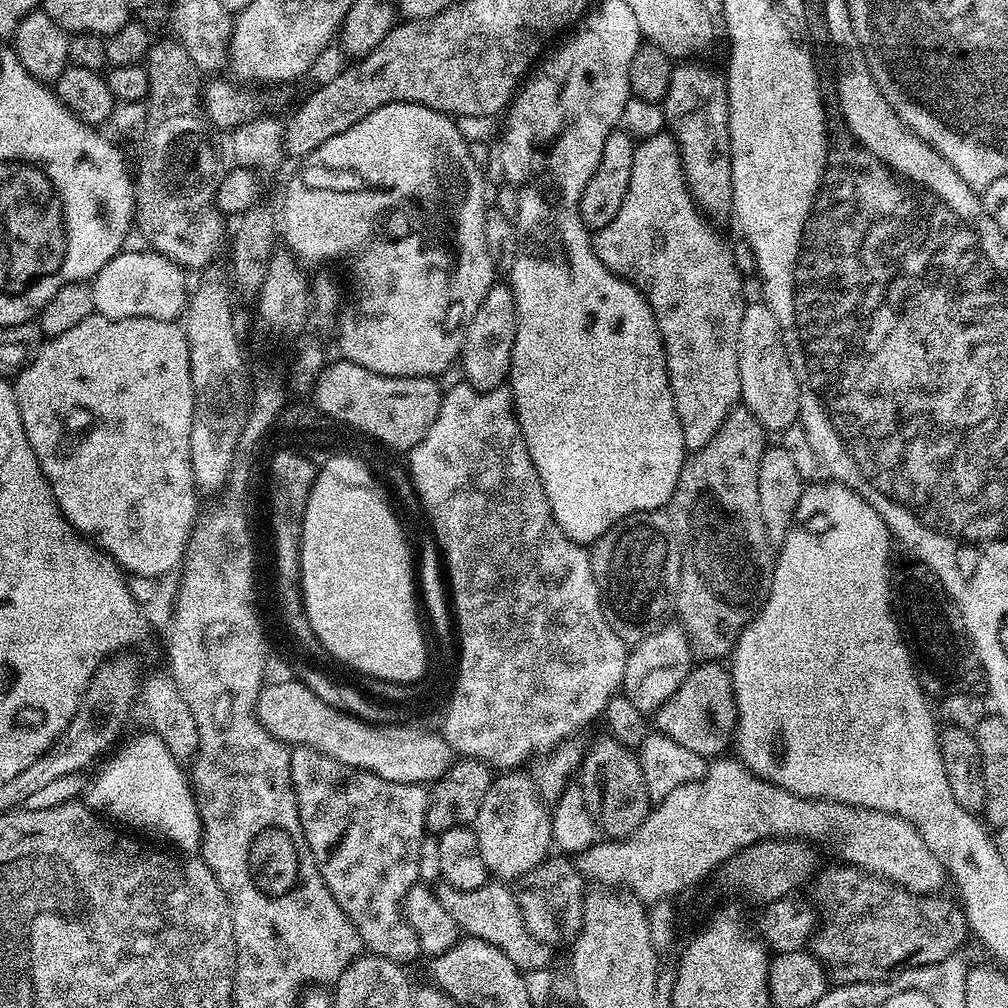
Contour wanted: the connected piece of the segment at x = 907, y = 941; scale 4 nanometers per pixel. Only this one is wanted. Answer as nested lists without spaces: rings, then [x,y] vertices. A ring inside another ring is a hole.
[[[847,862],[837,865],[837,868],[828,868],[825,872],[824,869],[817,871],[810,884],[813,896],[811,899],[819,909],[818,916],[822,921],[822,927],[810,941],[810,951],[824,965],[829,977],[837,985],[888,980],[906,968],[942,962],[957,955],[964,939],[969,939],[970,929],[963,907],[943,900],[943,895],[917,894],[900,887],[899,884],[866,873],[861,868],[854,868]]]

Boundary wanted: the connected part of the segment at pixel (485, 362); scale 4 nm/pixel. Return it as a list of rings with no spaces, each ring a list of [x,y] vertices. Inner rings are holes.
[[[493,283],[486,298],[482,298],[482,306],[478,306],[478,314],[474,314],[474,322],[470,322],[464,335],[464,345],[458,361],[466,370],[466,383],[479,392],[505,387],[512,365],[516,337],[516,303],[511,287],[507,283],[500,283]]]

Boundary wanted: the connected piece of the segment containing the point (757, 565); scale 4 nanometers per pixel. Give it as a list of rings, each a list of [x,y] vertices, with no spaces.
[[[732,408],[726,414],[726,422],[718,426],[718,434],[702,450],[685,459],[670,501],[672,525],[680,540],[680,585],[674,612],[680,615],[679,623],[688,635],[693,653],[708,662],[719,661],[731,653],[741,630],[756,617],[770,594],[777,553],[768,542],[766,526],[762,526],[762,502],[758,502],[758,464],[766,447],[764,436],[762,422],[748,408]]]

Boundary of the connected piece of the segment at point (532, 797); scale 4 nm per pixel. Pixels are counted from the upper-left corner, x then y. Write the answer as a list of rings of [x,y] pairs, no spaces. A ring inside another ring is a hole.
[[[504,770],[493,779],[490,790],[486,790],[486,798],[482,798],[482,806],[478,809],[478,818],[471,825],[478,838],[478,850],[482,850],[482,862],[486,862],[489,873],[500,882],[518,882],[530,870],[534,870],[547,860],[553,851],[552,818],[550,808],[542,799],[536,783],[524,770]]]

